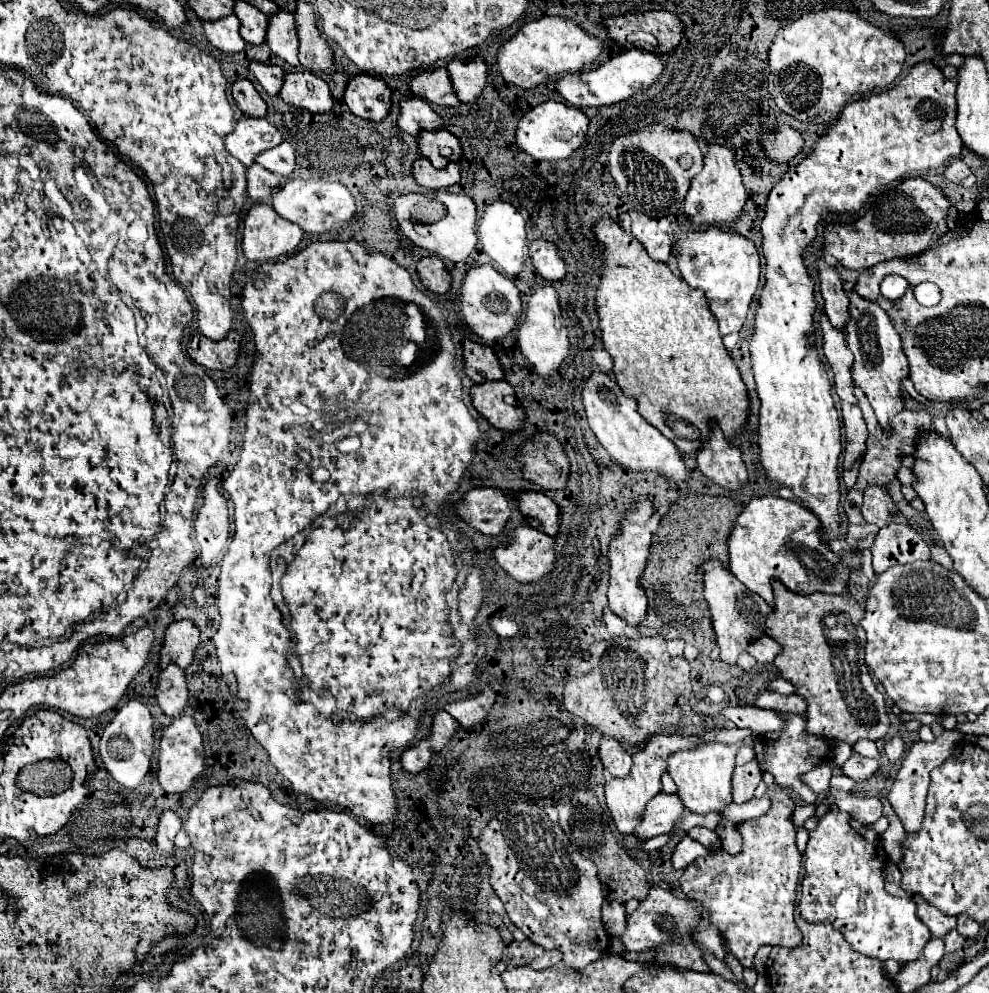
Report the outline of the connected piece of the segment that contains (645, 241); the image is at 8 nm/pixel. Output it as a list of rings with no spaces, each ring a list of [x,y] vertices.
[[[630,212],[632,218],[632,234],[640,238],[642,246],[646,248],[646,252],[660,262],[668,262],[670,258],[670,250],[672,250],[672,240],[666,232],[662,232],[658,228],[658,222],[646,214],[638,214],[638,212]]]

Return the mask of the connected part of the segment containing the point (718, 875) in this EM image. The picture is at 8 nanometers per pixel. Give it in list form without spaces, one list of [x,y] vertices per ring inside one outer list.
[[[772,786],[766,796],[770,798],[770,810],[754,820],[746,820],[736,824],[736,830],[742,836],[742,850],[738,854],[728,854],[724,848],[710,848],[706,856],[696,858],[690,866],[682,870],[680,888],[686,898],[700,902],[708,914],[710,922],[718,928],[718,934],[724,942],[724,948],[742,964],[745,969],[753,968],[754,954],[764,944],[780,944],[786,948],[796,948],[802,944],[802,932],[794,924],[794,900],[796,900],[796,884],[802,868],[802,854],[796,848],[796,828],[792,822],[794,800],[788,790]]]

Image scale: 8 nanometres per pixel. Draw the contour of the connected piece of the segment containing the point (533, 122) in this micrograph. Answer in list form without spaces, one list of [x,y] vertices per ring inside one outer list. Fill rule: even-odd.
[[[542,102],[530,108],[520,120],[514,130],[516,146],[530,154],[534,160],[562,160],[568,158],[586,138],[588,130],[588,116],[582,114],[578,108],[568,106],[564,102]]]

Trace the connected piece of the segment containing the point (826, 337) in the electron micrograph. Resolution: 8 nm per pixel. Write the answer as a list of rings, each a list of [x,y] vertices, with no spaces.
[[[822,312],[820,316],[820,330],[822,330],[822,354],[826,362],[830,364],[830,370],[834,372],[834,388],[842,402],[858,404],[858,400],[852,394],[852,374],[850,374],[850,362],[854,360],[850,354],[850,348],[846,346],[844,332],[834,328],[828,320],[828,316]]]

